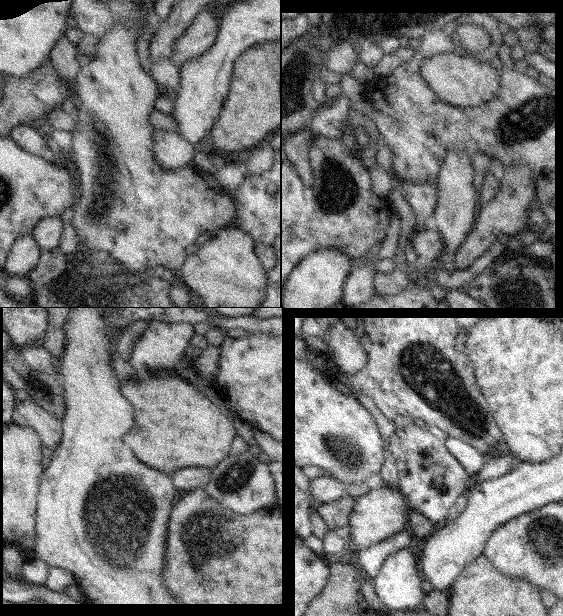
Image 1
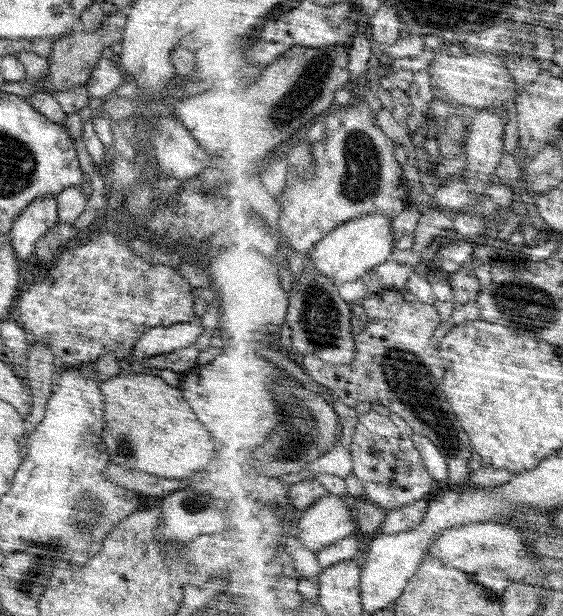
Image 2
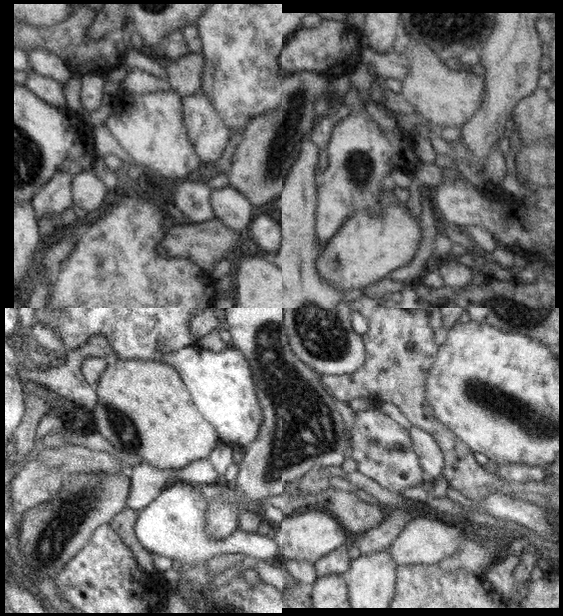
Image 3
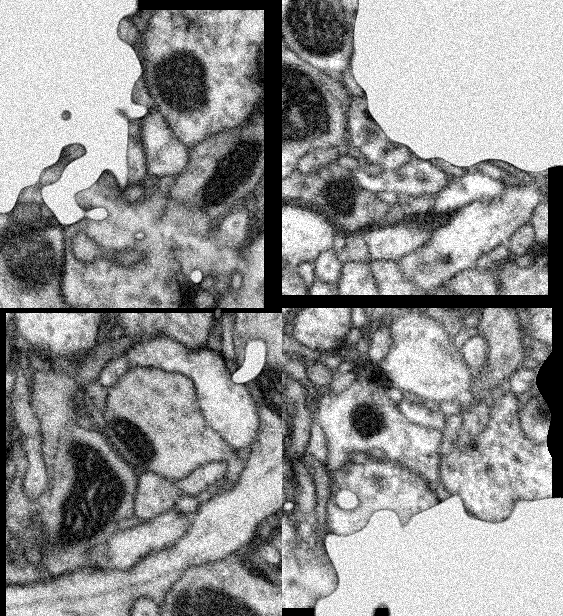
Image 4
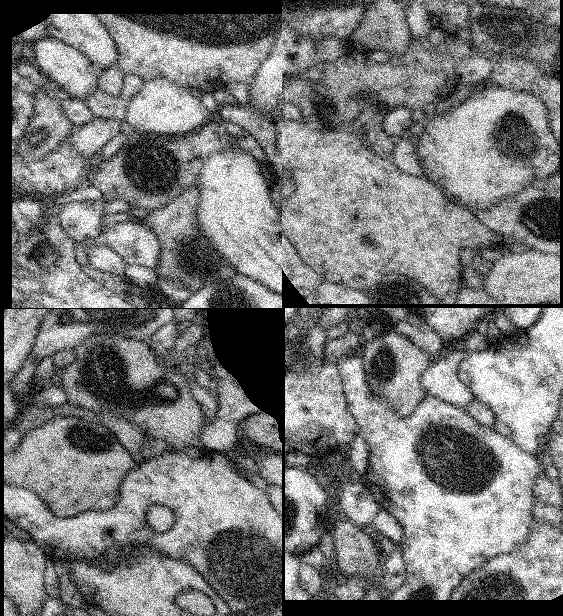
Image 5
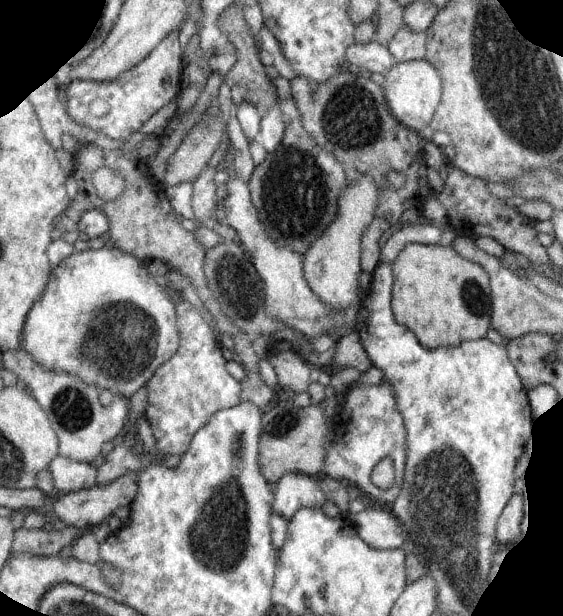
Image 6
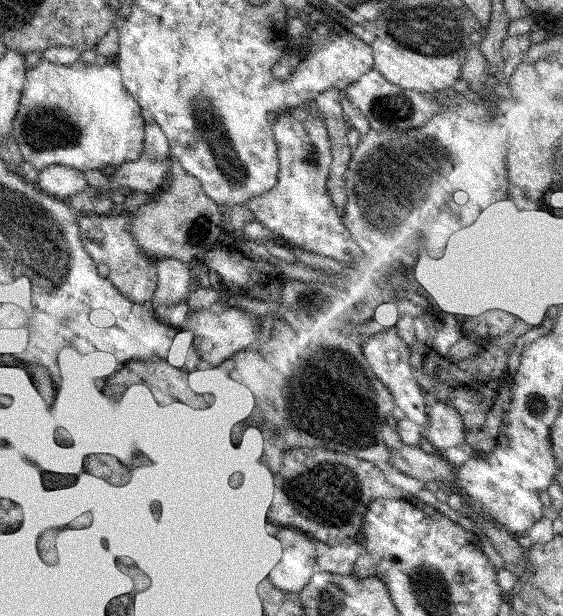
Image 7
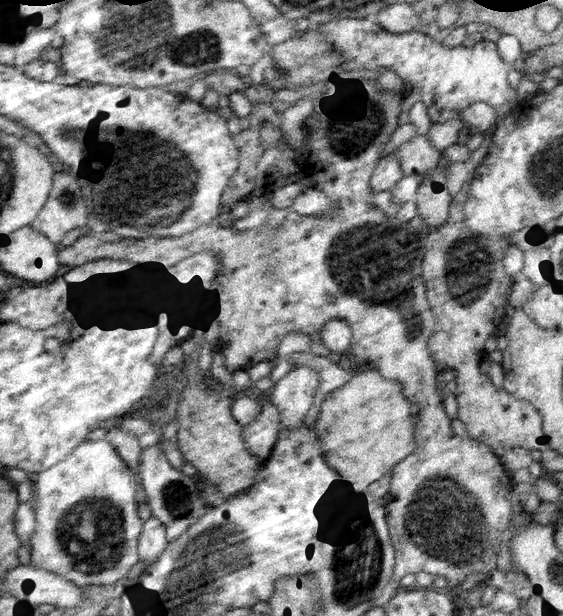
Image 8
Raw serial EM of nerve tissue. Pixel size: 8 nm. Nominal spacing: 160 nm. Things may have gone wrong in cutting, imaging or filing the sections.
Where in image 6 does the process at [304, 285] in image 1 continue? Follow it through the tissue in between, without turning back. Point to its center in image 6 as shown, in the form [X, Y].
[101, 317]

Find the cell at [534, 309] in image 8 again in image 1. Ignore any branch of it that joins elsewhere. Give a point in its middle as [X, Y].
[382, 512]

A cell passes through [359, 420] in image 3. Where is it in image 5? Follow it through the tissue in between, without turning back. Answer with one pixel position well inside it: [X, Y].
[136, 245]

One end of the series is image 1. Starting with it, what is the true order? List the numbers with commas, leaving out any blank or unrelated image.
1, 2, 3, 4, 5, 6, 7, 8

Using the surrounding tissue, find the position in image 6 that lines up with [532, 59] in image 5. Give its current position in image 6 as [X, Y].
[213, 314]

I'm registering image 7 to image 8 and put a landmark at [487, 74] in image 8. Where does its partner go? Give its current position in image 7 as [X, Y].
[515, 515]

